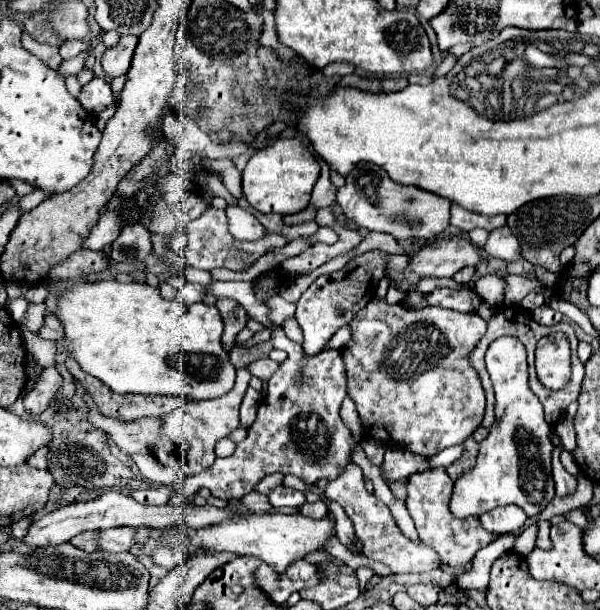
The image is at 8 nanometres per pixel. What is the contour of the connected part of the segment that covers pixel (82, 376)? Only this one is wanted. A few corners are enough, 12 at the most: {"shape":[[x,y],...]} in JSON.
{"shape":[[69,356],[67,369],[100,413],[134,421],[160,417],[186,397],[116,395]]}

